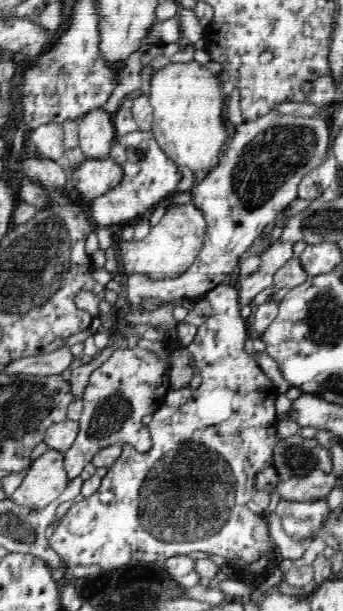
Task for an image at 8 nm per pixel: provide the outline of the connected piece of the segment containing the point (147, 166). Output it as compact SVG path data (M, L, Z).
M136 131L124 136L117 136L109 156L118 166L122 167L122 180L106 194L88 201L90 218L98 226L119 226L134 218L141 218L152 212L158 205L172 194L183 177L178 171L178 165L160 148L153 132Z

